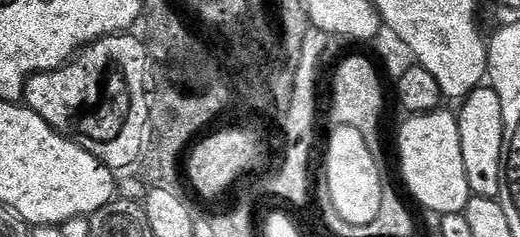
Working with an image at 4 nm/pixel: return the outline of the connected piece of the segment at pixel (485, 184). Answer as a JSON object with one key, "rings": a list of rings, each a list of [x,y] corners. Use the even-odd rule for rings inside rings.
{"rings":[[[483,85],[466,96],[461,107],[462,111],[457,112],[460,153],[464,153],[464,173],[468,173],[471,196],[497,199],[502,188],[502,150],[504,149],[504,117],[500,109],[500,97],[496,97],[493,87]]]}

